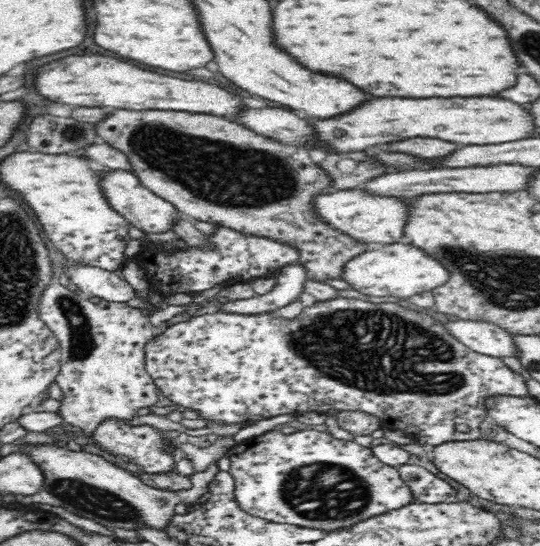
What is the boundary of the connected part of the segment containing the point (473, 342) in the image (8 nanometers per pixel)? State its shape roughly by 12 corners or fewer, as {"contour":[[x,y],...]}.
{"contour":[[487,321],[442,324],[451,337],[487,356],[515,356],[512,336]]}

